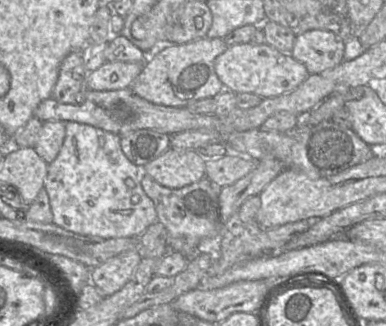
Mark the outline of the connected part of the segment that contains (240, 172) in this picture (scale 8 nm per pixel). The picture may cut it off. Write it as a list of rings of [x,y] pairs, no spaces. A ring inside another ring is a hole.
[[[224,155],[206,160],[205,177],[220,187],[234,184],[255,168],[254,160],[244,160],[236,156]]]

